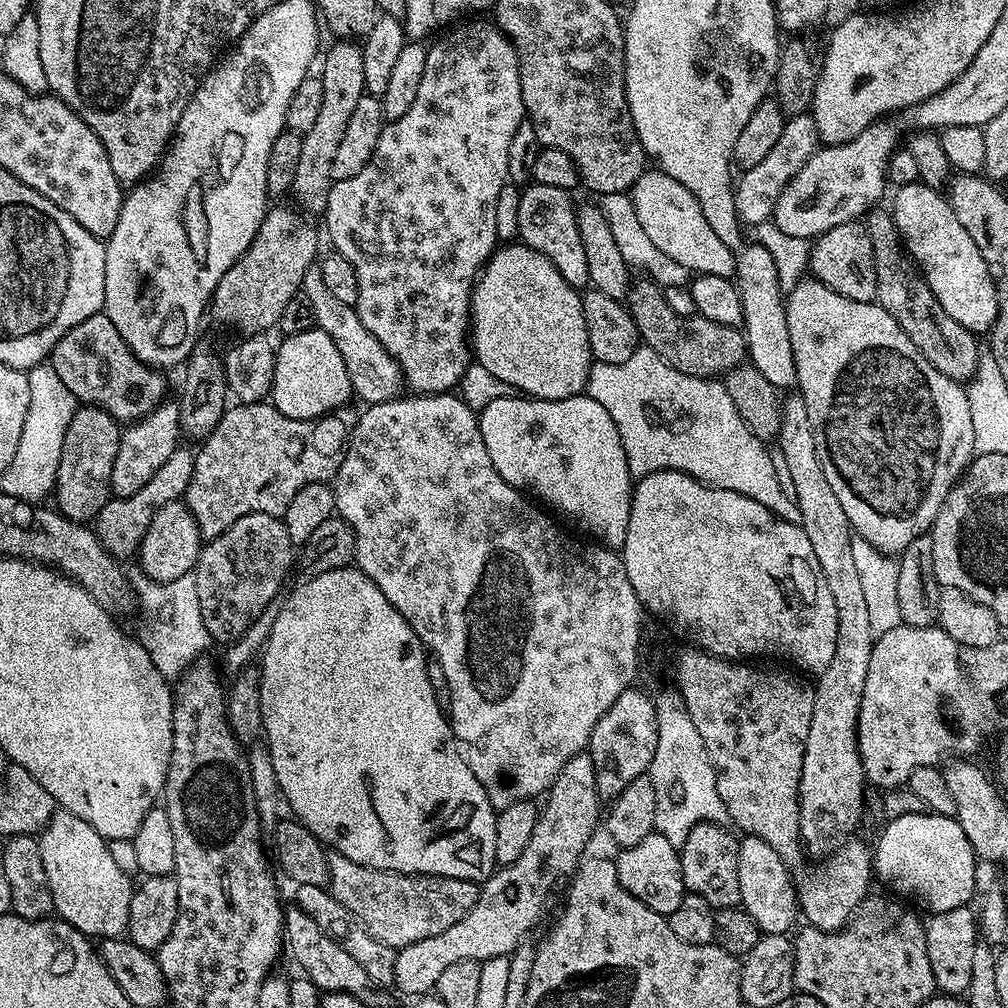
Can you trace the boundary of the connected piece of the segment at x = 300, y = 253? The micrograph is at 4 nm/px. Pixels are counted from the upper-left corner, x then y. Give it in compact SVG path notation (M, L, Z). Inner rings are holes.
M269 207L265 211L258 234L240 255L238 262L234 262L234 266L222 274L222 282L218 282L210 297L210 316L218 323L241 332L241 337L275 329L286 302L290 302L290 298L303 289L306 270L317 263L316 247L320 240L316 237L316 228L300 220L301 213L292 208Z

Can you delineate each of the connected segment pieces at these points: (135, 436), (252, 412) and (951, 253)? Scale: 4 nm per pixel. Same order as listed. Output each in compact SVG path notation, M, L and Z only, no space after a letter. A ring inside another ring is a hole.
M165 399L141 420L131 421L121 431L118 455L114 457L114 471L110 474L112 496L129 496L142 490L142 486L146 486L146 482L150 482L150 478L158 474L158 469L166 466L166 458L174 454L181 440L180 405L175 399Z
M271 402L257 404L233 403L225 411L224 416L214 426L210 435L204 437L196 452L194 474L190 478L190 486L183 494L190 514L194 514L194 522L198 522L198 530L205 541L222 534L238 518L246 518L246 514L270 514L283 517L284 512L294 502L294 494L307 484L323 484L331 481L340 469L344 453L348 450L348 442L352 438L353 421L347 420L344 414L329 414L319 420L299 420L286 418Z
M919 182L895 189L890 211L909 256L926 278L934 298L942 302L942 310L962 322L974 334L987 333L998 314L998 298L993 269L982 258L974 238L966 234L962 222L954 218L954 210L937 189Z

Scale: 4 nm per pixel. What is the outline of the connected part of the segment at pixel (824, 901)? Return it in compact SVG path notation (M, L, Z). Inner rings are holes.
M848 838L843 841L831 854L825 855L822 862L813 872L808 872L798 880L798 895L800 898L800 910L805 920L811 927L818 928L823 932L836 932L839 928L851 920L852 915L860 909L860 903L867 900L870 895L872 882L874 883L873 853L860 840Z

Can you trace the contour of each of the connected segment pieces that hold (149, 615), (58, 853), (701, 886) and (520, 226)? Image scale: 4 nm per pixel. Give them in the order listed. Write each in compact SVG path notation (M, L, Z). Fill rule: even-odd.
M134 564L127 565L125 572L127 581L135 590L137 598L140 644L150 654L151 661L165 679L179 679L193 660L199 659L201 657L199 655L212 644L209 631L206 630L205 623L202 621L195 575L188 573L174 579L173 582L162 584L150 579Z
M58 810L50 822L39 833L42 850L42 866L46 869L46 882L50 882L50 896L55 915L74 926L81 934L89 938L120 938L127 933L130 918L130 898L134 887L133 877L126 875L114 863L108 849L108 841L90 826L69 812Z
M699 824L690 830L686 842L679 848L680 865L682 866L682 878L685 889L691 895L698 898L706 898L712 908L734 908L740 903L740 891L738 890L738 850L740 840L728 833L729 829L722 824Z
M535 182L529 183L524 190L516 204L516 228L520 231L519 239L526 247L538 250L538 254L550 258L558 274L566 278L571 288L587 289L590 266L586 266L586 250L582 247L582 236L578 234L577 205L572 204L573 197L566 190L558 190L558 186L542 186Z

